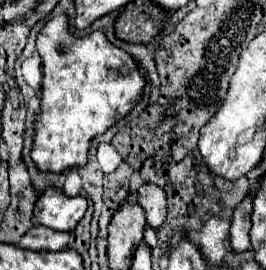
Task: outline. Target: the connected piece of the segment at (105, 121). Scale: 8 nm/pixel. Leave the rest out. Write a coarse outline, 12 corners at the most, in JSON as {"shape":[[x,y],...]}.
{"shape":[[103,32],[37,38],[39,170],[87,164],[145,78]]}

